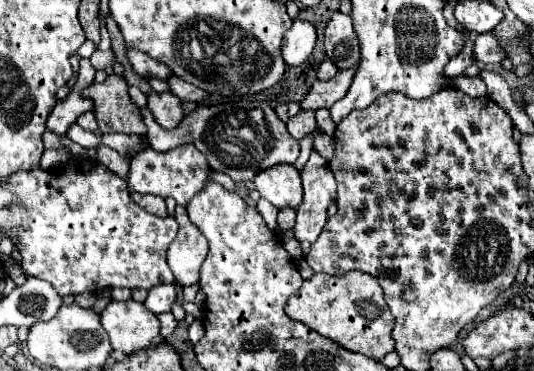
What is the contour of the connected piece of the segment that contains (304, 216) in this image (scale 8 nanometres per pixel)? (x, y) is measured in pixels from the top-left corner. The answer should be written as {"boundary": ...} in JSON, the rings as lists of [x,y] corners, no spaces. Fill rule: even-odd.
{"boundary":[[[312,150],[312,156],[304,170],[300,172],[302,176],[302,188],[304,188],[304,198],[302,204],[296,208],[296,226],[294,226],[294,236],[296,240],[304,242],[316,242],[324,224],[326,224],[326,210],[330,202],[336,198],[336,180],[330,174],[328,162]]]}

